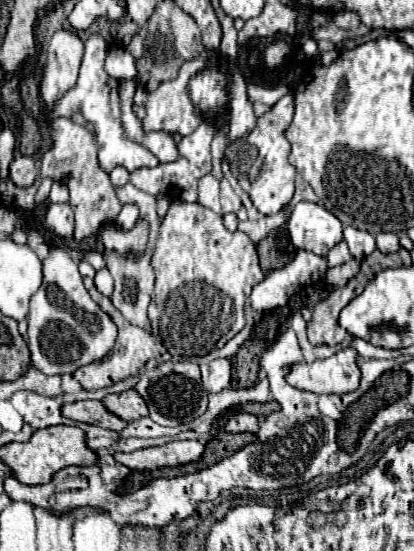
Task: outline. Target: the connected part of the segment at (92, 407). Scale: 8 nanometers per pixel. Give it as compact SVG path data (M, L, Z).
M83 400L83 402L65 404L63 416L71 418L75 422L87 422L87 424L109 428L109 430L115 430L115 432L121 432L121 430L127 428L127 422L121 420L119 416L107 412L107 408L99 400Z

